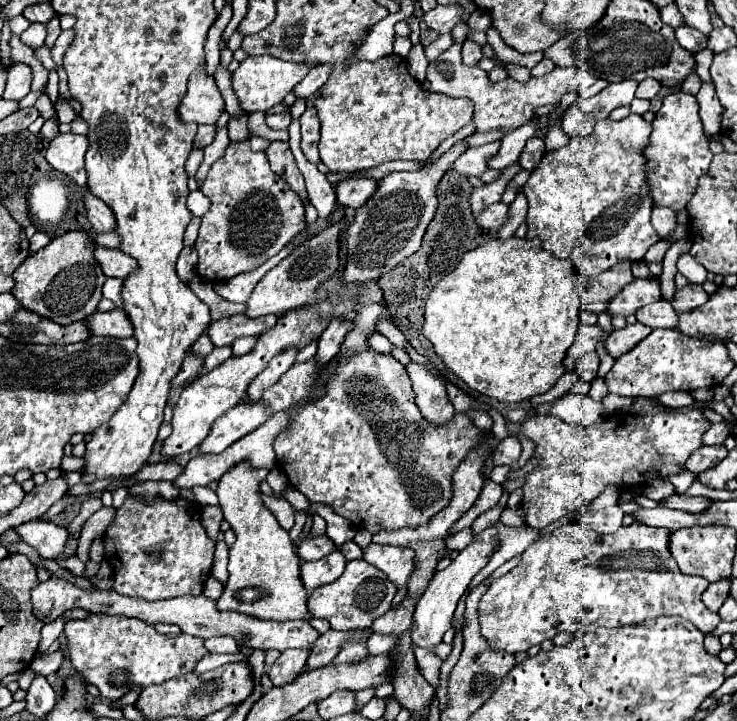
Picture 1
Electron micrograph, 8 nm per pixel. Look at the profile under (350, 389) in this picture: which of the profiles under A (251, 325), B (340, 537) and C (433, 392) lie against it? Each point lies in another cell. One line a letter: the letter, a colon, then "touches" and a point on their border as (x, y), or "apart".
A: apart
B: touches (336, 513)
C: touches (418, 406)

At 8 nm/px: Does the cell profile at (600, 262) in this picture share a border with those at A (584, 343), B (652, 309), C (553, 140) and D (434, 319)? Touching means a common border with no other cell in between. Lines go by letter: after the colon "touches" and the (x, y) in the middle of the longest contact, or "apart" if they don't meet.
A: apart
B: apart
C: touches (560, 147)
D: touches (555, 256)

